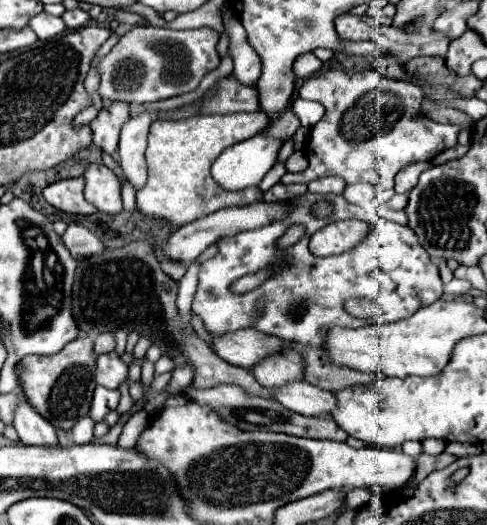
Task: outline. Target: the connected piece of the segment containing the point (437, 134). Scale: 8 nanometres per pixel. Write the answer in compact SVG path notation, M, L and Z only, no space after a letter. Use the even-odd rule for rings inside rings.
M376 68L326 70L324 74L316 74L314 78L306 80L300 86L298 94L300 98L324 104L326 114L320 118L318 124L312 126L310 144L306 150L306 158L310 162L308 168L300 174L284 174L282 184L298 184L298 182L308 184L322 176L340 176L346 180L346 184L370 182L376 190L390 190L394 188L394 176L402 168L414 162L432 160L436 154L456 146L456 136L460 132L460 126L456 124L438 124L420 114L420 88L416 84L386 78Z

